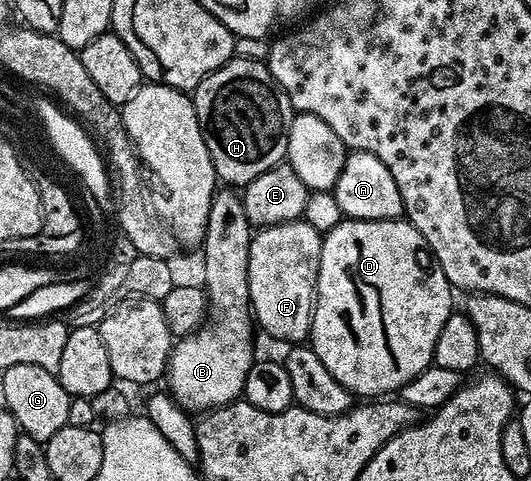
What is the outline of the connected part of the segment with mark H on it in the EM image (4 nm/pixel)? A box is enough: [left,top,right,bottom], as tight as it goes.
[193,57,293,188]

